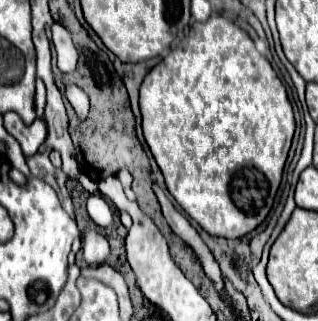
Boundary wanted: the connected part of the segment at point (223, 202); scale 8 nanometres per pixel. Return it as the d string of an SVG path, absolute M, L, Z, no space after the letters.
M210 16L206 22L194 22L190 28L190 34L160 64L156 64L144 78L142 88L140 88L140 110L142 110L144 138L154 154L156 164L160 166L160 170L164 174L170 194L186 210L186 214L190 214L208 234L222 236L222 238L242 238L264 222L264 218L268 216L268 212L272 208L276 190L282 180L282 172L284 172L284 164L288 158L288 150L292 146L296 122L294 122L292 104L288 100L284 84L276 76L272 64L256 50L252 38L240 26L236 26L232 20L228 20L224 16Z

